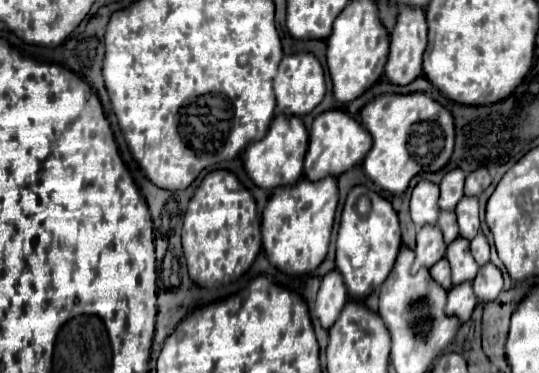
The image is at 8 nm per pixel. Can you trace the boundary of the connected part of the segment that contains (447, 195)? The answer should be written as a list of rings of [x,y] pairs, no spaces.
[[[454,168],[450,172],[444,174],[442,182],[440,182],[440,208],[442,210],[454,210],[458,200],[464,196],[464,172],[460,168]]]

